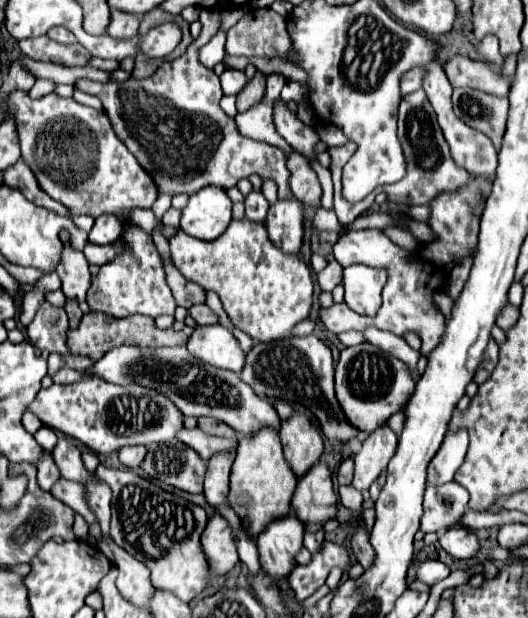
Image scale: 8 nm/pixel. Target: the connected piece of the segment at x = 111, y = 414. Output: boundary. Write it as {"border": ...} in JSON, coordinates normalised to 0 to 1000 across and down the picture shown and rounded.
{"border":[[[157,610],[131,623],[100,620],[93,629],[78,629],[70,636],[70,646],[55,655],[55,665],[66,668],[81,688],[131,704],[165,720],[176,733],[195,736],[218,733],[241,720],[324,714],[347,694],[347,668],[309,636],[256,620],[229,626],[188,610]]]}

